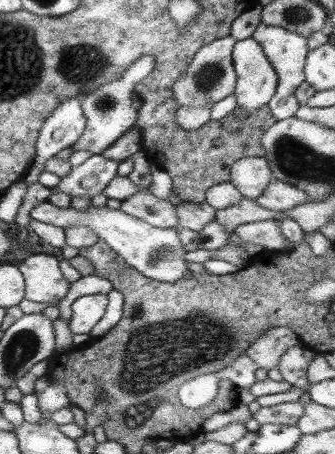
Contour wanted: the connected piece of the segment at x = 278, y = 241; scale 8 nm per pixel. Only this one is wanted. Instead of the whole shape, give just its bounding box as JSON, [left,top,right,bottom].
[234,219,288,251]

